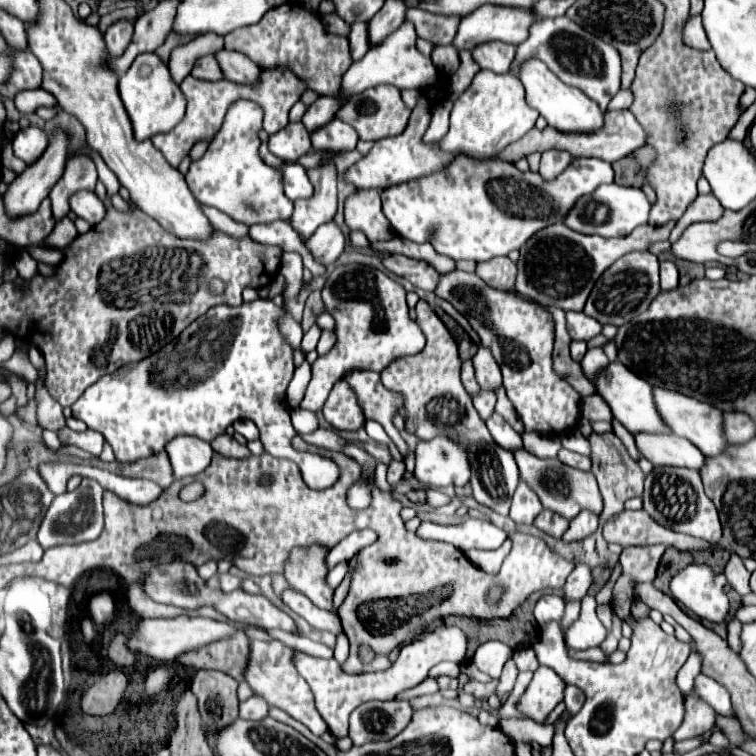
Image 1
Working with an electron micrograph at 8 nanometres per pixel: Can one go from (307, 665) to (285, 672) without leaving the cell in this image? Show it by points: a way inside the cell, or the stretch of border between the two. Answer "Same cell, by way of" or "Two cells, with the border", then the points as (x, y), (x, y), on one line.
Two cells, with the border (297, 652), (294, 653), (294, 665), (296, 665), (298, 673), (309, 684), (309, 688), (314, 696), (315, 706), (323, 720), (325, 720), (328, 729)

